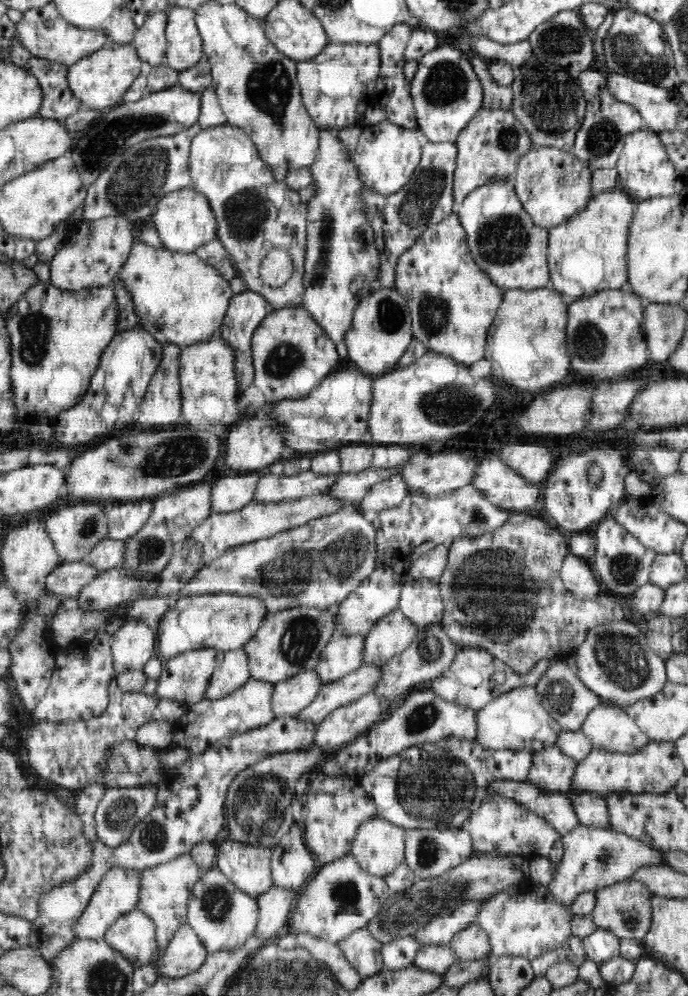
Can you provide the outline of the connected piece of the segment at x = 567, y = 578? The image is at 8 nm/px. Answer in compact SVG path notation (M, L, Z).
M569 552L564 557L563 564L560 576L570 592L582 594L581 598L595 598L601 594L598 592L598 580L590 569L588 560Z

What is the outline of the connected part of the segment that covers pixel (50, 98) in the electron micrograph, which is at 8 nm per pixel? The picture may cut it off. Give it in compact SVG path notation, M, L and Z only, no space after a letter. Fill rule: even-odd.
M16 34L9 44L9 62L30 71L42 87L42 104L37 115L62 121L82 110L80 99L76 99L68 88L68 67L45 58L33 57L25 50Z

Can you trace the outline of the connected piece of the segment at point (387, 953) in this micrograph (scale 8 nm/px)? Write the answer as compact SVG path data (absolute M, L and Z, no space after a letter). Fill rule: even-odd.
M414 936L386 942L381 948L383 968L391 971L407 968L413 964L421 947L420 941Z

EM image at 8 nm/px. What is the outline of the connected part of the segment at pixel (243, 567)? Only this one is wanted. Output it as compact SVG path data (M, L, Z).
M355 507L340 509L334 514L309 520L302 526L279 532L270 538L227 550L209 565L204 565L198 570L190 582L180 588L174 596L144 597L139 600L139 603L132 604L128 608L126 619L128 621L141 619L156 634L161 618L169 612L169 609L178 599L184 596L218 595L220 593L258 598L270 615L272 612L282 612L284 609L298 607L318 608L320 610L333 609L351 591L354 591L364 578L368 578L376 570L376 563L376 527Z

